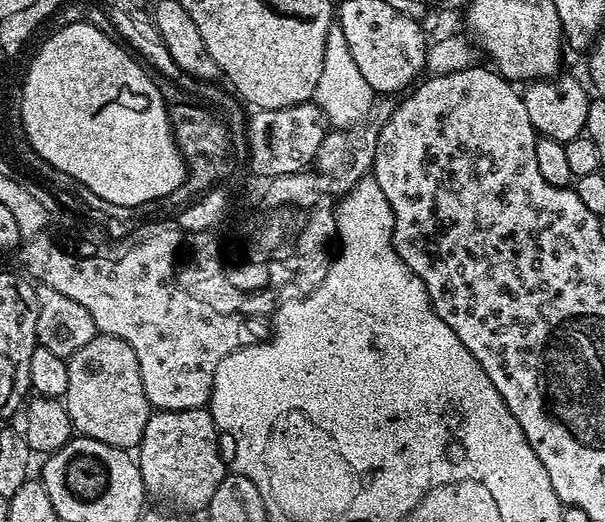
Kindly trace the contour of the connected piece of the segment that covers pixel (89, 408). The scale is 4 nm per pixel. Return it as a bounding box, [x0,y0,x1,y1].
[62,334,150,450]

